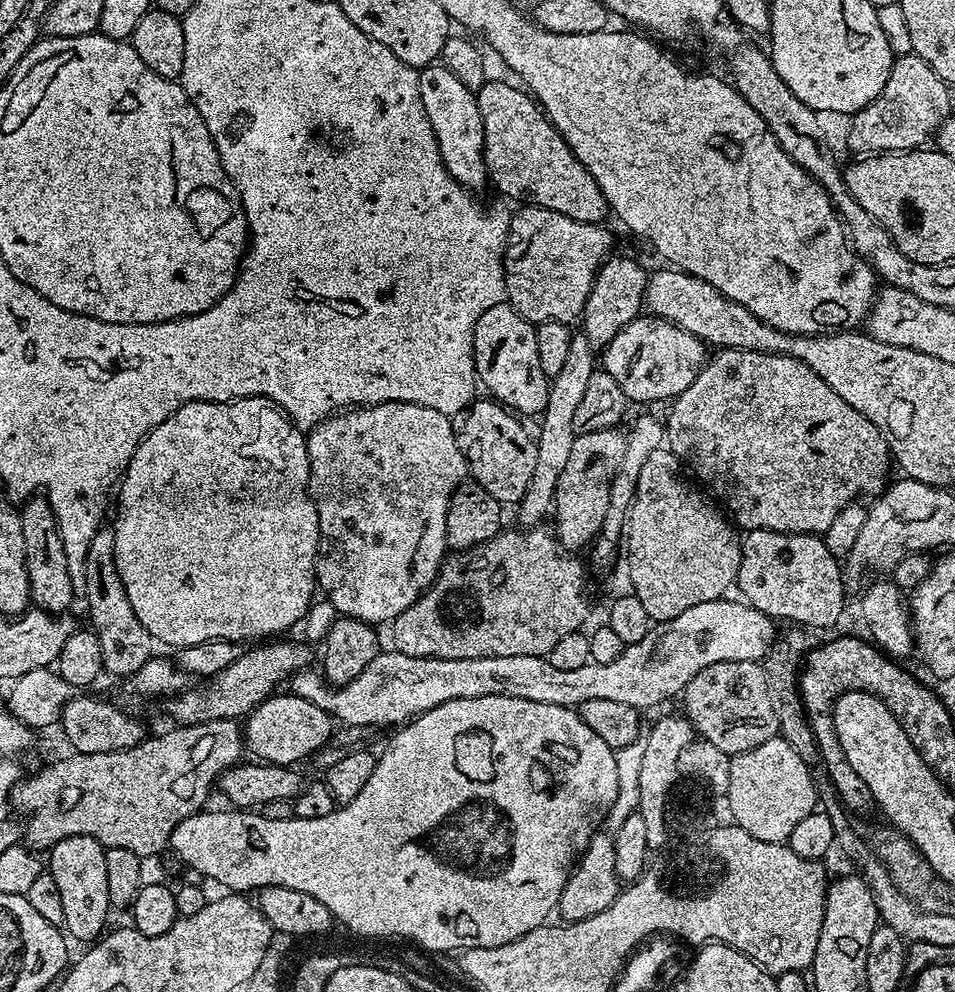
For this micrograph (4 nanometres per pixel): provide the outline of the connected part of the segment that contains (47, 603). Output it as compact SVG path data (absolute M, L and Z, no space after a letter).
M37 494L23 501L19 509L22 522L22 538L26 550L26 574L30 584L30 600L43 612L64 614L69 611L72 599L77 599L78 588L72 583L66 562L66 546L62 546L62 534L47 496Z

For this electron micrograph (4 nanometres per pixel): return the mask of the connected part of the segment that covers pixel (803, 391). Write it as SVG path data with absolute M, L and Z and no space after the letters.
M721 348L715 354L717 356L713 360L711 357L705 363L698 378L694 378L694 382L690 382L690 386L686 386L686 390L682 390L682 394L678 394L676 399L671 401L669 408L672 409L668 412L668 420L666 416L666 447L679 458L693 477L696 475L701 480L696 479L723 505L727 515L741 529L765 528L775 532L823 534L830 526L830 522L838 518L838 510L842 510L857 498L864 498L860 496L866 495L867 492L879 494L884 491L886 481L889 479L888 464L890 465L888 443L885 442L884 436L878 430L878 426L870 422L870 418L858 414L858 410L850 406L850 402L842 402L842 398L838 398L838 394L834 394L834 390L830 390L830 386L826 386L826 382L822 382L822 378L818 378L814 370L810 370L810 366L798 362L798 358L793 356L762 354L741 348Z

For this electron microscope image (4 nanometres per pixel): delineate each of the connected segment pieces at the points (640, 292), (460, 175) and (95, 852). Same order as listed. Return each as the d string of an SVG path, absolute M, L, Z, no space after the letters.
M609 255L600 265L598 274L594 278L592 292L584 307L582 317L582 334L592 343L593 349L603 348L626 326L631 320L641 315L644 308L644 288L648 285L649 269L644 269L632 256Z
M437 62L420 72L420 97L449 174L469 190L487 185L490 177L484 161L484 131L476 94L466 90L466 86L462 86L462 82L458 82L458 78L450 74L444 64Z
M71 836L53 844L50 849L52 857L49 858L48 864L46 860L47 871L51 872L58 890L62 890L62 914L64 915L62 928L73 941L74 939L95 941L109 927L107 926L108 912L110 913L112 903L110 894L106 890L104 850L104 845L94 838Z

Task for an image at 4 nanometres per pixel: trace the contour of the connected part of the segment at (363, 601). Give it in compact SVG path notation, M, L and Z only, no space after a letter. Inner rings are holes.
M386 402L385 404L369 404L353 406L341 410L323 420L311 429L306 436L308 442L308 491L312 501L316 503L318 526L320 527L320 550L316 554L316 582L321 593L328 595L328 600L337 608L340 616L348 616L352 620L362 620L365 624L380 626L380 623L391 622L402 610L412 605L424 591L436 581L440 566L449 551L446 538L446 514L450 506L450 498L454 490L469 475L468 463L458 450L458 442L454 438L454 430L450 417L438 414L438 410L430 410L430 406L418 406L406 402Z

